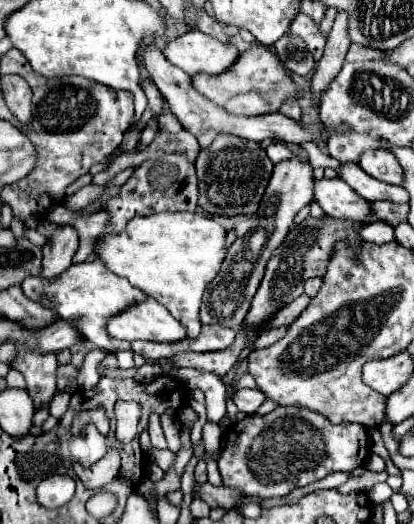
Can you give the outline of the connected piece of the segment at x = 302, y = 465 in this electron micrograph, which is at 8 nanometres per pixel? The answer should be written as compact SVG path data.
M280 406L264 416L246 416L240 424L234 424L234 442L222 452L222 458L218 462L218 470L222 476L224 486L238 488L246 496L260 496L260 498L274 498L274 496L286 496L294 488L308 486L316 480L326 478L334 472L352 472L354 468L362 466L370 456L370 438L368 430L360 424L330 424L322 414L306 410L306 408L294 408L294 406Z

